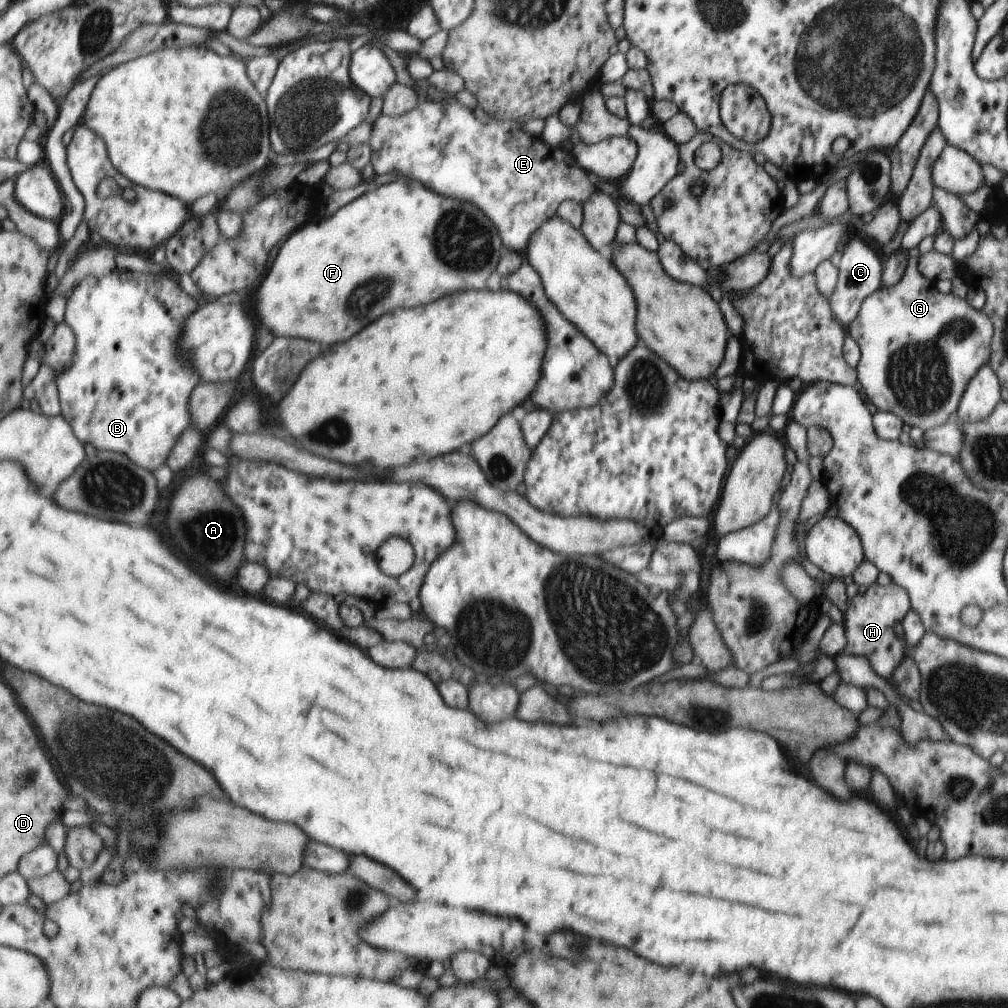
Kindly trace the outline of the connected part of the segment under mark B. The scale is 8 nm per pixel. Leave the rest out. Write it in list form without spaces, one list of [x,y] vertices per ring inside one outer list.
[[[116,269],[108,276],[88,276],[82,284],[78,284],[74,291],[69,296],[66,321],[76,331],[78,337],[78,346],[76,346],[76,358],[72,360],[72,366],[68,366],[66,370],[62,370],[57,375],[57,382],[59,384],[59,391],[61,392],[61,401],[63,404],[63,415],[66,420],[72,424],[78,438],[83,443],[92,444],[98,450],[110,450],[110,452],[120,452],[126,454],[128,458],[132,458],[138,466],[146,468],[153,473],[161,469],[169,462],[176,444],[180,442],[182,434],[186,432],[192,424],[192,410],[190,410],[190,398],[192,392],[198,388],[202,376],[200,372],[194,368],[194,364],[190,360],[184,358],[184,348],[182,348],[182,338],[184,338],[184,324],[190,318],[190,314],[195,314],[200,308],[200,300],[190,296],[184,288],[180,285],[180,281],[176,274],[152,272],[134,272],[133,270],[122,271]]]

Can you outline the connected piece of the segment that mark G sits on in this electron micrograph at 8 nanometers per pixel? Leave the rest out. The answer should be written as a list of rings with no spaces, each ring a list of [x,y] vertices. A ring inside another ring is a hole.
[[[909,257],[909,266],[905,270],[905,276],[903,279],[894,286],[881,287],[876,292],[867,296],[856,314],[856,318],[850,322],[846,330],[848,336],[856,341],[860,349],[860,360],[857,370],[857,386],[862,388],[866,393],[870,402],[876,406],[878,411],[891,412],[897,414],[906,422],[912,426],[918,426],[922,430],[934,429],[934,426],[944,425],[946,421],[955,418],[956,412],[959,407],[959,400],[962,398],[964,391],[970,378],[978,372],[978,368],[982,368],[984,364],[989,364],[992,357],[992,342],[994,335],[994,325],[990,322],[990,318],[984,314],[981,310],[974,310],[964,298],[954,296],[954,294],[940,294],[940,292],[934,292],[935,282],[924,278],[920,272],[918,272],[918,258]]]

